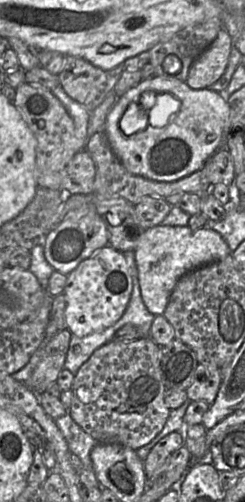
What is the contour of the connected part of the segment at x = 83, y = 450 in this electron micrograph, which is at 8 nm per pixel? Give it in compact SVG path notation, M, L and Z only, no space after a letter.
M69 413L59 417L55 423L63 434L69 450L78 456L87 470L93 470L90 453L99 442L87 434L70 416Z

